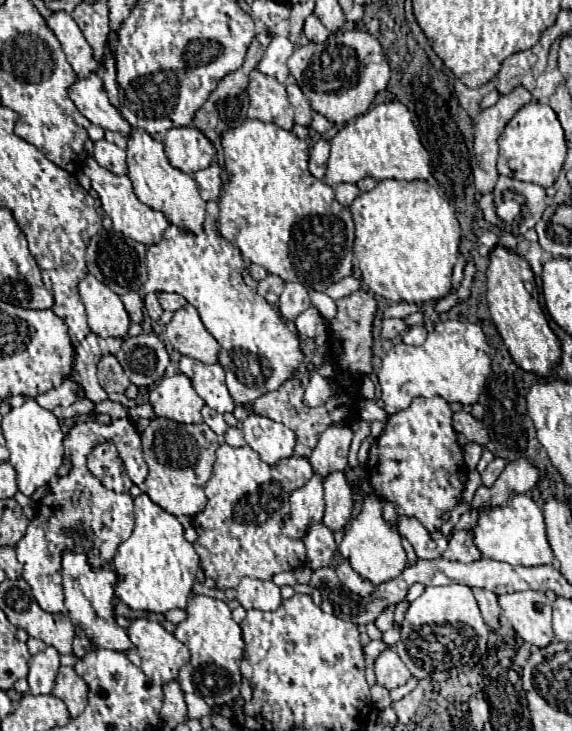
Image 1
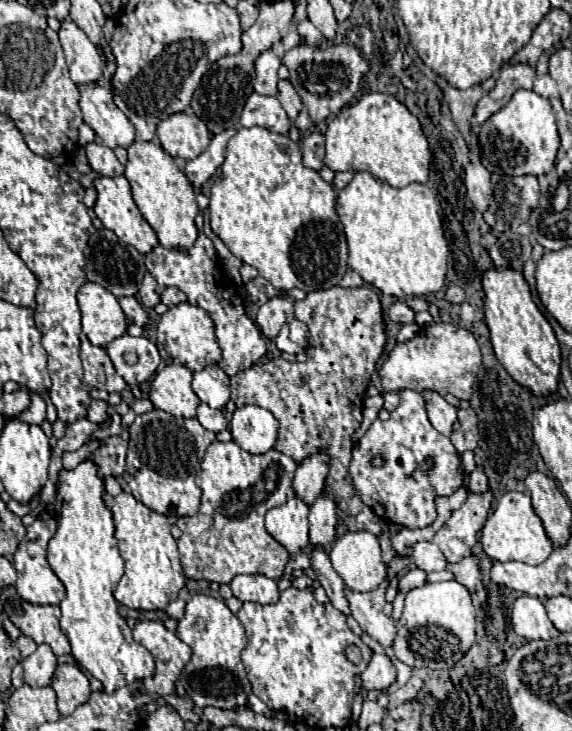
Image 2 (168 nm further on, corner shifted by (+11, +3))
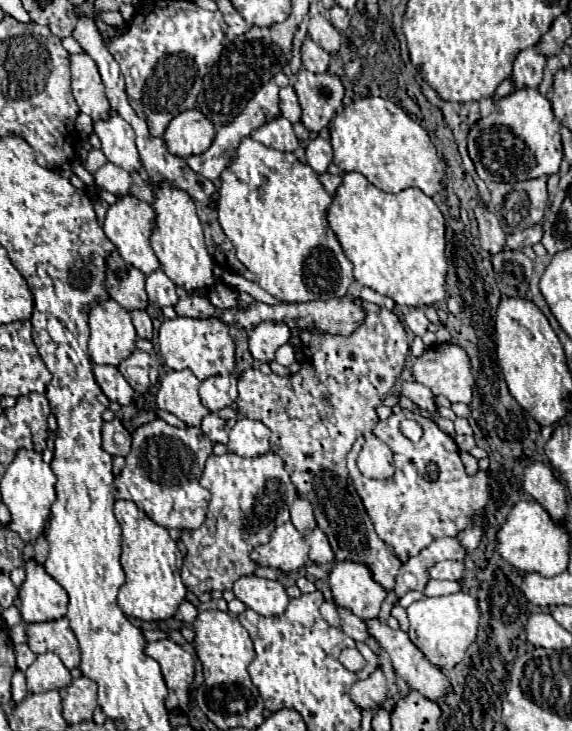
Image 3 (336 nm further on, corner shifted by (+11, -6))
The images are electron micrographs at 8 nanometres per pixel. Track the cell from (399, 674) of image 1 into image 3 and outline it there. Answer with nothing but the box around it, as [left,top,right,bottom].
[350,668,388,708]

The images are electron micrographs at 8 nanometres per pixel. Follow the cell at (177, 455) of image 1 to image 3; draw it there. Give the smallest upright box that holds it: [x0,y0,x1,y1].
[126,418,212,528]

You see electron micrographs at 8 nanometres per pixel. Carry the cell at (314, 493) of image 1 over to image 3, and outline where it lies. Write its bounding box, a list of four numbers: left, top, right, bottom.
[252,522,308,572]

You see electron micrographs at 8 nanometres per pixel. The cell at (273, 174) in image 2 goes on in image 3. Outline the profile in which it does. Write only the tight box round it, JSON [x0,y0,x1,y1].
[220,138,354,304]

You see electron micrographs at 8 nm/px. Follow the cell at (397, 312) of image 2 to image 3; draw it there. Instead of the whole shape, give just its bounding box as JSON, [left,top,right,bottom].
[404,308,428,336]

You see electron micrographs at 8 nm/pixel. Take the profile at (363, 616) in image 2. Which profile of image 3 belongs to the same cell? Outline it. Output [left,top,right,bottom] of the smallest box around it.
[364,618,448,700]

